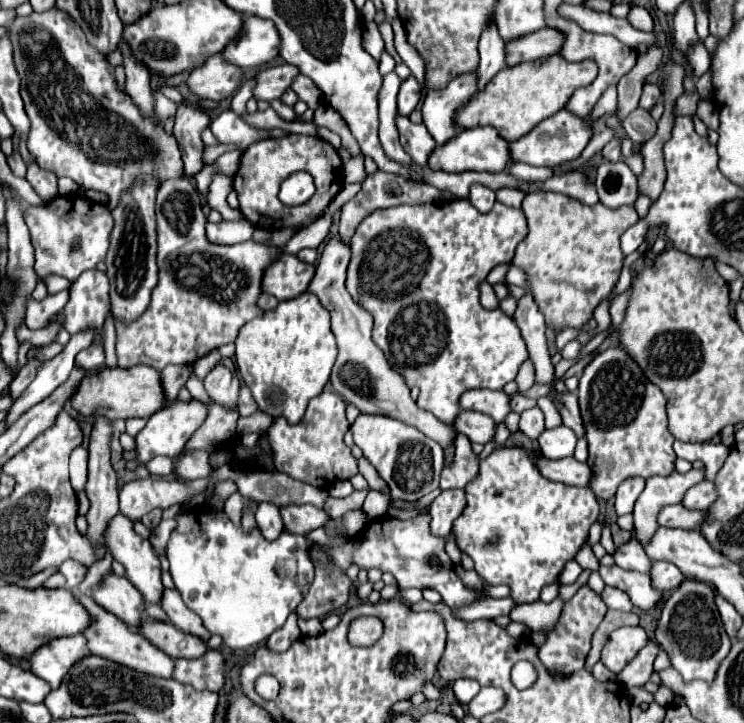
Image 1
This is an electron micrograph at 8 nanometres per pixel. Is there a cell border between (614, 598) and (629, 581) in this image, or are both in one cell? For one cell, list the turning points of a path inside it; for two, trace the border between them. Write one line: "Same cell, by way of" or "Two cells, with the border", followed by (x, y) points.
Two cells, with the border (606, 585), (614, 586), (615, 588), (620, 588), (621, 590), (624, 590), (628, 594), (630, 601), (633, 603), (634, 609)

